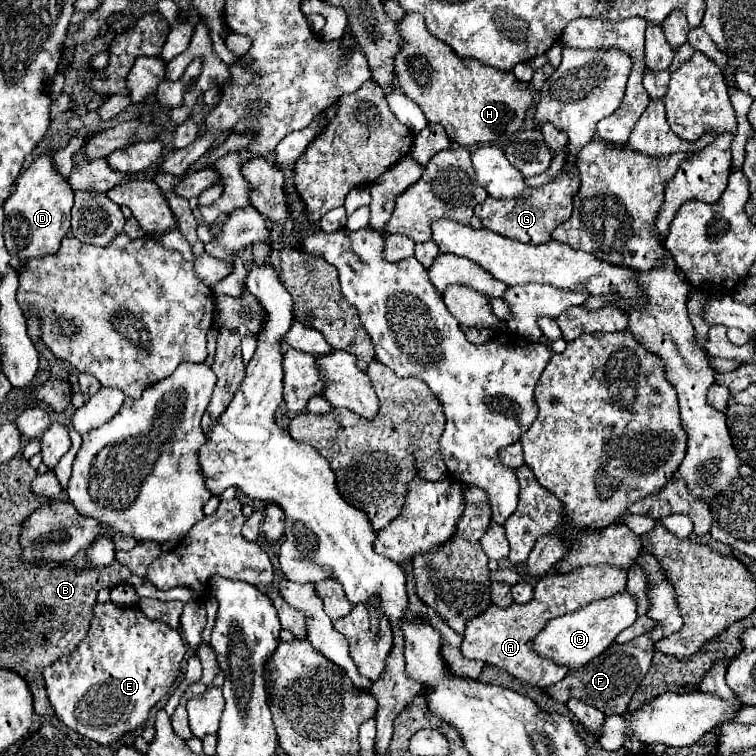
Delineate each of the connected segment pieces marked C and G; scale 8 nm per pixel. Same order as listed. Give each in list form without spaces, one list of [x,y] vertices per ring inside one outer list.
[[[624,590],[624,592],[618,592],[616,596],[594,600],[570,614],[550,620],[546,628],[536,636],[534,650],[544,658],[556,660],[558,664],[564,664],[568,668],[578,668],[590,662],[592,658],[600,656],[624,628],[634,624],[636,618],[638,618],[636,600],[630,592]]]
[[[566,164],[552,182],[548,182],[540,188],[524,190],[524,198],[498,200],[498,198],[488,196],[484,200],[484,204],[476,206],[476,214],[482,220],[482,226],[492,232],[504,234],[504,236],[508,236],[512,240],[520,240],[520,242],[544,244],[544,242],[552,240],[552,230],[572,216],[572,198],[578,192],[578,186],[580,186],[578,168],[572,164]]]

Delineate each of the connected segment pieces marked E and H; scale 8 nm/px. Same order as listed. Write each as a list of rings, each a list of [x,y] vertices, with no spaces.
[[[112,602],[96,604],[94,618],[86,638],[76,646],[72,654],[44,668],[46,692],[52,708],[56,710],[56,716],[68,728],[82,734],[88,740],[110,746],[120,742],[126,734],[132,734],[146,726],[150,710],[168,696],[170,688],[180,678],[185,654],[186,645],[180,632],[160,620],[146,618],[138,606],[118,608]]]
[[[406,14],[400,22],[400,32],[404,36],[406,46],[396,56],[398,86],[420,106],[428,122],[446,128],[446,134],[452,142],[460,146],[504,144],[514,132],[522,128],[526,112],[532,106],[532,94],[526,92],[526,84],[516,80],[512,72],[502,72],[492,66],[484,66],[478,60],[464,60],[456,56],[448,44],[444,44],[442,40],[434,40],[434,36],[424,26],[424,16],[420,14]]]

